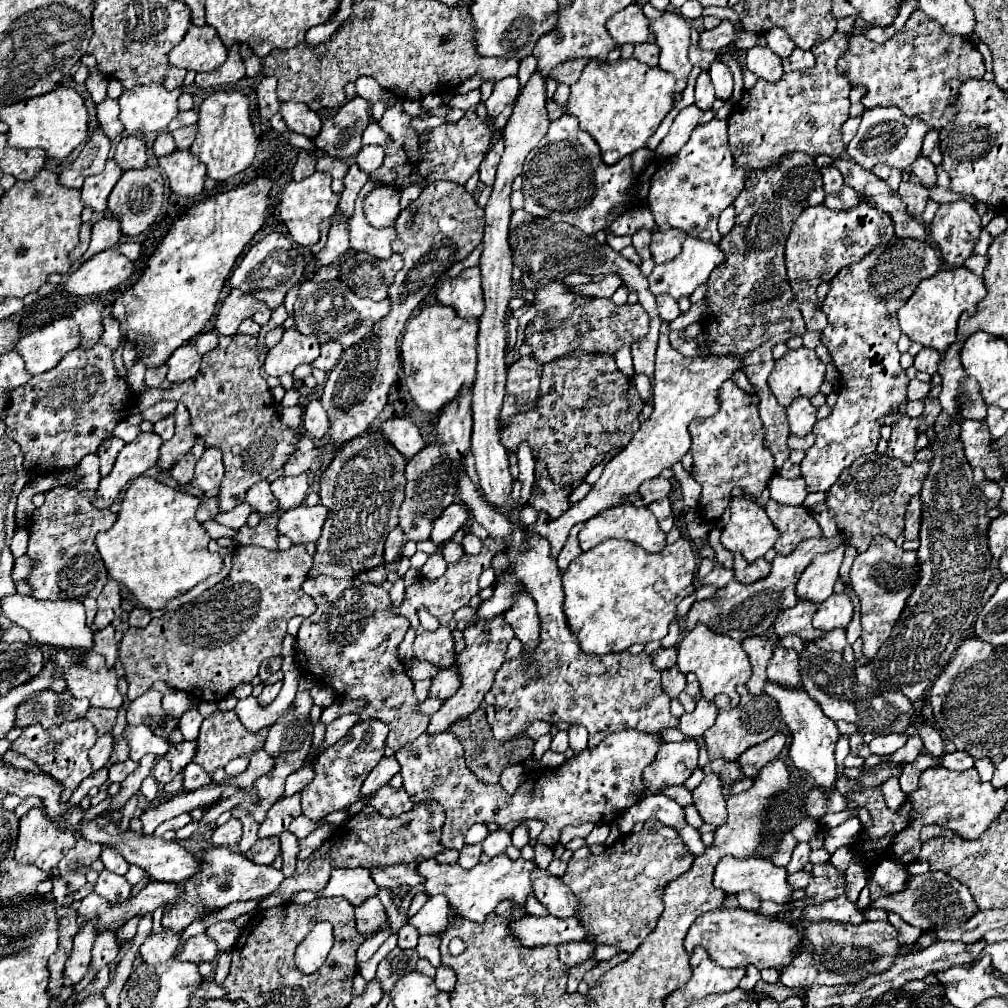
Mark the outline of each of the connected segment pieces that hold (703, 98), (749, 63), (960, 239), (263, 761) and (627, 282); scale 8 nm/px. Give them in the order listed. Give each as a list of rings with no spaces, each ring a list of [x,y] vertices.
[[[700,72],[700,76],[696,78],[696,106],[700,110],[710,110],[712,108],[712,102],[714,102],[714,86],[712,86],[712,80],[710,80],[710,74],[708,72]]]
[[[750,48],[744,56],[744,64],[758,78],[768,82],[778,82],[782,78],[782,60],[770,48]]]
[[[956,200],[940,204],[930,224],[930,240],[938,246],[942,260],[956,268],[964,266],[964,262],[974,254],[980,228],[982,222],[976,206],[966,200]]]
[[[260,748],[260,750],[256,750],[256,754],[250,756],[250,764],[240,776],[226,776],[226,780],[234,786],[248,788],[256,778],[260,778],[268,770],[272,770],[272,756],[268,756],[268,752],[264,748]]]
[[[514,210],[510,218],[510,246],[512,246],[512,260],[514,264],[524,272],[522,282],[528,290],[536,290],[538,286],[544,286],[554,280],[562,280],[564,276],[572,272],[582,274],[610,274],[618,272],[622,276],[624,286],[638,292],[638,302],[648,312],[650,318],[658,316],[656,296],[648,292],[648,280],[640,274],[638,266],[626,258],[622,258],[618,252],[614,252],[608,244],[598,244],[594,236],[586,236],[582,230],[576,230],[570,224],[564,222],[552,222],[550,218],[532,218],[524,210]]]

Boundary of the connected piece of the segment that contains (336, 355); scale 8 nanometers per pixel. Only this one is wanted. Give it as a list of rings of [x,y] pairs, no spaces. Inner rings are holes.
[[[334,342],[322,344],[320,346],[320,356],[312,362],[312,368],[330,372],[332,366],[336,366],[336,362],[340,360],[340,354],[342,354],[342,346],[340,344],[334,344]]]

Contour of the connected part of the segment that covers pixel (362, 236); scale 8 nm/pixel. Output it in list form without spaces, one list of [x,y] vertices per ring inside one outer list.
[[[356,208],[350,220],[350,250],[364,250],[374,258],[388,260],[392,256],[392,240],[396,240],[396,228],[374,228],[364,218],[362,210]]]

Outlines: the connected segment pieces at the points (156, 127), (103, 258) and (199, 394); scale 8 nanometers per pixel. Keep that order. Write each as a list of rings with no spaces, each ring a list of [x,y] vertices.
[[[160,84],[134,86],[124,90],[118,98],[120,122],[126,134],[144,136],[148,132],[162,132],[178,114],[178,96],[182,88],[166,90]]]
[[[116,248],[104,250],[84,262],[68,280],[66,290],[76,296],[104,294],[124,282],[134,270],[134,262]]]
[[[236,334],[228,348],[214,348],[202,356],[200,372],[194,378],[172,384],[168,390],[147,389],[138,398],[138,406],[149,408],[161,400],[184,402],[190,412],[194,434],[204,438],[206,446],[222,450],[226,472],[218,494],[220,512],[228,512],[242,504],[248,488],[276,472],[288,460],[296,440],[302,436],[280,422],[270,388],[260,376],[254,336]]]

